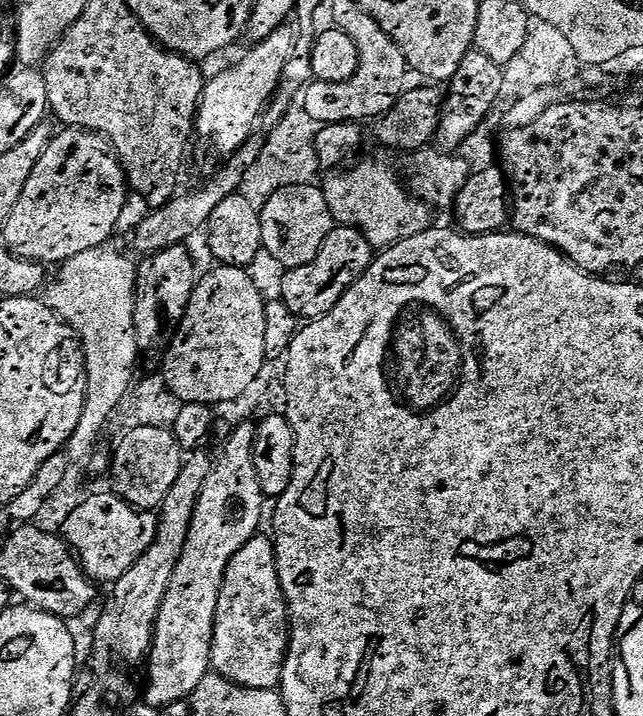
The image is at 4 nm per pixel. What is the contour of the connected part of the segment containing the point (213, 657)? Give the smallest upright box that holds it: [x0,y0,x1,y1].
[208,534,288,690]

